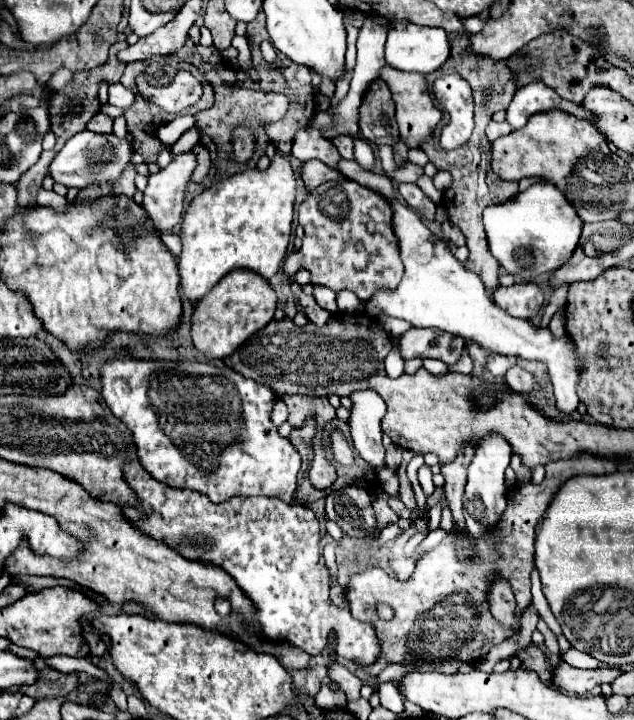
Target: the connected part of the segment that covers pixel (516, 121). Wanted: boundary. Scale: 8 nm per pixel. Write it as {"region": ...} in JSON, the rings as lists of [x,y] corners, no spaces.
{"region":[[[533,82],[515,92],[515,96],[507,108],[507,122],[511,124],[513,130],[517,130],[527,124],[529,116],[533,116],[537,112],[549,112],[549,110],[563,110],[573,116],[579,116],[581,120],[589,120],[593,124],[597,124],[597,120],[599,120],[597,114],[587,112],[587,108],[583,108],[581,104],[573,104],[573,102],[557,96],[557,92],[553,92],[543,82]]]}

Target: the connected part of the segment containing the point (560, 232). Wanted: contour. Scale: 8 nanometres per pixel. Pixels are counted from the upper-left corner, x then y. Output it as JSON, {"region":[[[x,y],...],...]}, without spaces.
{"region":[[[537,182],[529,186],[525,192],[519,192],[513,196],[513,200],[507,200],[505,204],[493,204],[485,208],[483,212],[483,224],[485,224],[485,234],[489,240],[489,250],[491,254],[499,260],[501,268],[515,276],[519,282],[531,282],[539,274],[549,274],[557,270],[561,264],[569,260],[573,254],[579,236],[581,236],[581,218],[575,214],[573,206],[567,202],[567,198],[549,182]]]}

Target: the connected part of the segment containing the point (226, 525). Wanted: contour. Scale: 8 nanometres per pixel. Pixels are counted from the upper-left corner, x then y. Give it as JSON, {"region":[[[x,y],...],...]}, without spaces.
{"region":[[[139,462],[125,464],[125,480],[141,500],[141,510],[123,508],[123,512],[135,522],[135,526],[139,530],[143,528],[143,532],[147,532],[149,536],[167,540],[167,544],[179,550],[179,554],[183,554],[185,558],[215,564],[229,572],[237,586],[255,602],[257,620],[261,622],[261,634],[267,640],[289,642],[309,654],[321,654],[327,646],[329,632],[337,630],[343,658],[371,664],[379,656],[379,642],[373,626],[355,620],[349,610],[341,610],[329,600],[329,572],[319,564],[319,522],[309,506],[285,504],[269,496],[249,496],[249,500],[241,500],[241,496],[235,496],[233,500],[225,500],[225,504],[209,504],[209,498],[201,496],[199,492],[161,484],[159,480],[149,476],[149,472]]]}

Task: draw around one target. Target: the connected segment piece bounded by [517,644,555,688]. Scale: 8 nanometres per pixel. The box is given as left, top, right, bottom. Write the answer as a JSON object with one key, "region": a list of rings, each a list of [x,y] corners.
{"region":[[[529,644],[523,650],[519,650],[517,658],[521,660],[519,668],[525,668],[529,672],[537,672],[537,676],[543,680],[543,684],[555,688],[555,684],[553,684],[553,664],[535,644]]]}

